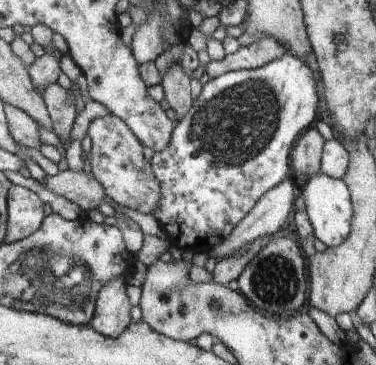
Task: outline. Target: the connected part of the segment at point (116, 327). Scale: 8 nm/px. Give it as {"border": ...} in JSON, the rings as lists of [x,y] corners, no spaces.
{"border":[[[120,276],[104,284],[99,291],[95,318],[90,325],[96,332],[111,338],[118,338],[130,326],[130,302]]]}

